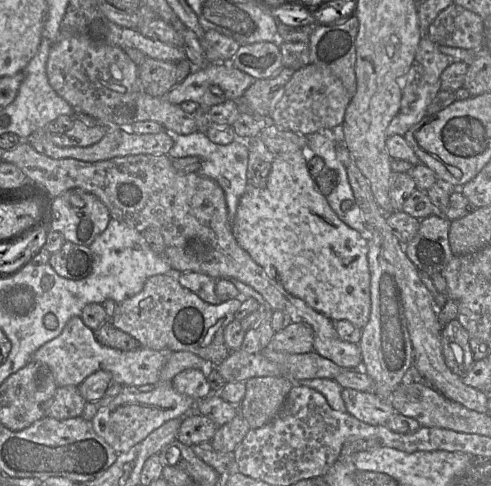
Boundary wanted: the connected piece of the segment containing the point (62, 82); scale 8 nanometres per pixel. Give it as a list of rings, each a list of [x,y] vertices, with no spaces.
[[[79,35],[60,37],[51,46],[46,62],[50,86],[76,113],[104,122],[129,126],[139,121],[155,121],[166,131],[188,135],[197,131],[194,113],[184,112],[179,105],[163,97],[147,94],[138,79],[138,66],[116,46],[98,46]]]

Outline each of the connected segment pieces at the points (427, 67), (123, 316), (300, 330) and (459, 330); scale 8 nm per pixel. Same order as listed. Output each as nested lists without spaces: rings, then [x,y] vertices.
[[[427,35],[421,38],[410,69],[403,78],[400,107],[386,129],[386,137],[393,135],[403,137],[412,126],[426,116],[426,108],[441,90],[440,76],[451,62],[452,58],[441,53],[437,48],[437,44]]]
[[[159,274],[147,279],[138,294],[118,303],[110,321],[116,328],[138,340],[142,347],[162,352],[188,351],[204,359],[208,365],[218,365],[231,353],[224,340],[224,330],[234,320],[234,313],[241,303],[242,298],[238,297],[218,305],[209,304],[183,287],[178,279],[168,274]]]
[[[291,323],[276,332],[268,348],[289,354],[305,354],[313,351],[314,334],[312,329],[302,323]]]
[[[455,319],[441,331],[441,350],[447,367],[456,375],[464,376],[475,362],[469,346],[470,335]]]

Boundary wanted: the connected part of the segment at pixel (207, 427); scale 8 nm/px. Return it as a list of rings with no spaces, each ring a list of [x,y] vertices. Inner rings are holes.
[[[193,410],[183,417],[177,439],[190,447],[211,442],[217,428],[211,419]]]

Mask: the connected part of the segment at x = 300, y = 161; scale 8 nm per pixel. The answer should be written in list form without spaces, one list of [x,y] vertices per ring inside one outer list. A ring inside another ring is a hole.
[[[304,150],[277,154],[272,161],[266,186],[255,188],[247,184],[246,192],[241,197],[237,207],[235,220],[232,224],[232,233],[237,244],[271,277],[275,278],[289,294],[303,300],[311,308],[332,321],[348,320],[358,329],[362,329],[367,324],[371,311],[370,273],[367,261],[368,242],[356,230],[343,223],[331,209],[326,198],[316,190],[313,177],[307,169],[306,155],[307,152]]]

